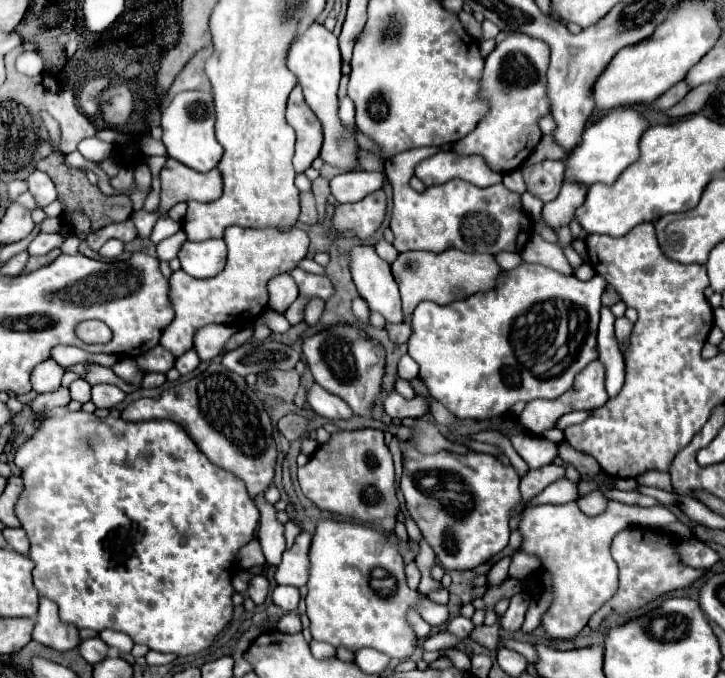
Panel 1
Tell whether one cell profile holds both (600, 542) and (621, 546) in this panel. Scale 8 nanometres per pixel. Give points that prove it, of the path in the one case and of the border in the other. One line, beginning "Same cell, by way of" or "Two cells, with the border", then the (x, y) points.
Two cells, with the border (619, 586), (619, 568), (616, 562), (614, 562), (611, 553), (611, 545), (614, 536), (616, 536), (618, 532), (625, 530), (628, 526), (656, 528)

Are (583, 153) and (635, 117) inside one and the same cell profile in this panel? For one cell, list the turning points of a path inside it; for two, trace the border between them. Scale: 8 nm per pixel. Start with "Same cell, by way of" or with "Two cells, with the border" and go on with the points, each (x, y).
Same cell, by way of (608, 136)

